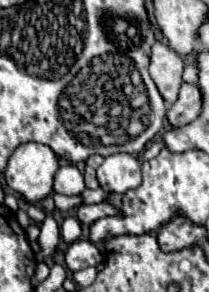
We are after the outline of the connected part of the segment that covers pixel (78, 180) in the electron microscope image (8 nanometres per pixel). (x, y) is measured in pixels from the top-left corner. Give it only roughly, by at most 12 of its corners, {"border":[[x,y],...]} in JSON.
{"border":[[61,166],[53,178],[53,190],[77,196],[85,190],[77,166]]}

